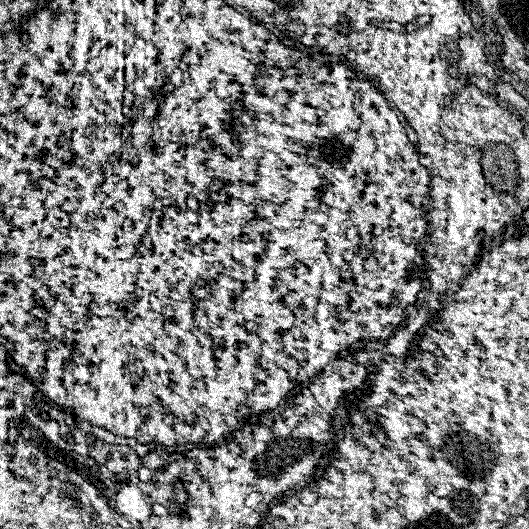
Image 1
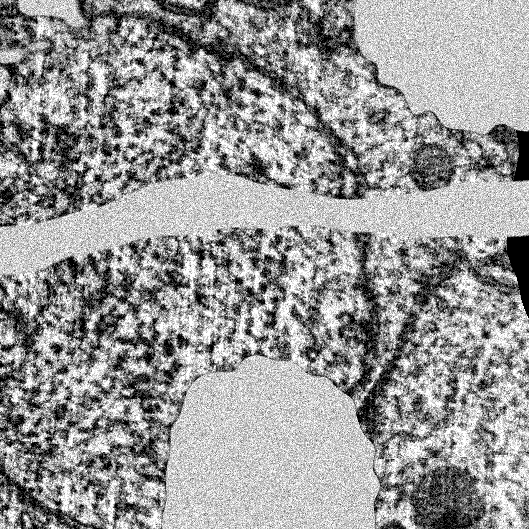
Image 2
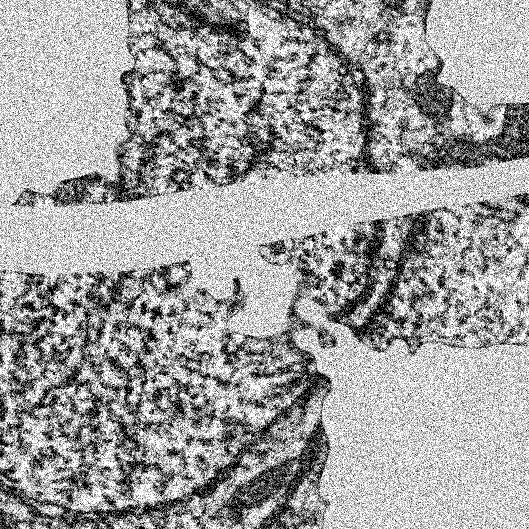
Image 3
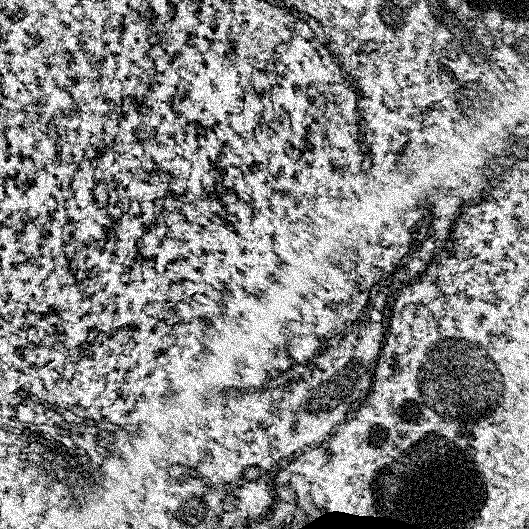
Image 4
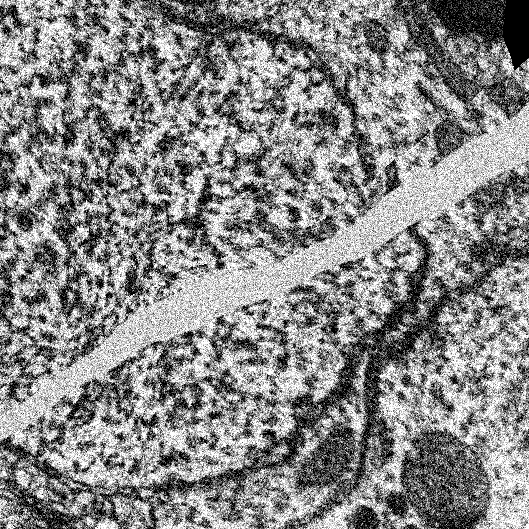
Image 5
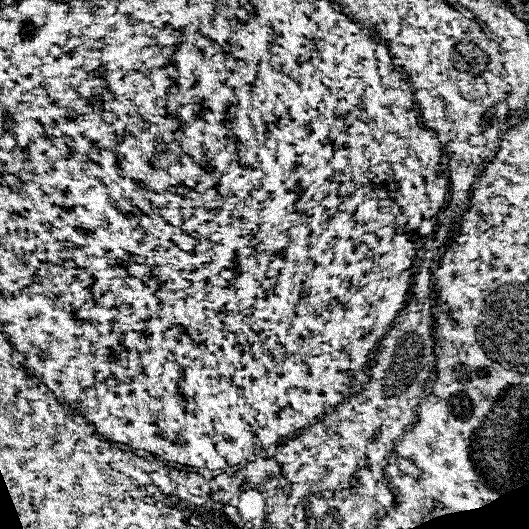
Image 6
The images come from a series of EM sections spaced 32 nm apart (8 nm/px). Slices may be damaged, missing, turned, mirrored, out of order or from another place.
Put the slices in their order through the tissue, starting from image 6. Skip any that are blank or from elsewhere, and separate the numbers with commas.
6, 5, 4, 3, 2, 1

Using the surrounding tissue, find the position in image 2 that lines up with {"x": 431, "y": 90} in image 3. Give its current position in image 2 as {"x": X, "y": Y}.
{"x": 430, "y": 165}

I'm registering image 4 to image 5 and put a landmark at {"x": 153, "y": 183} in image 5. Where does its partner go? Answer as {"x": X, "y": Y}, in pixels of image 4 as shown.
{"x": 166, "y": 147}

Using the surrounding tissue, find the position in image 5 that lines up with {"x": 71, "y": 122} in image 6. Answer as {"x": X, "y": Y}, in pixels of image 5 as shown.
{"x": 43, "y": 86}

